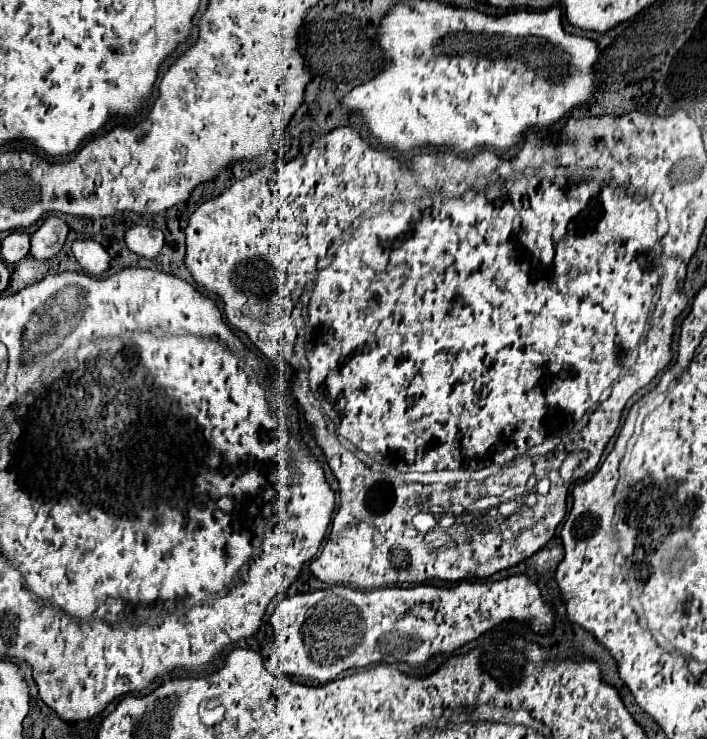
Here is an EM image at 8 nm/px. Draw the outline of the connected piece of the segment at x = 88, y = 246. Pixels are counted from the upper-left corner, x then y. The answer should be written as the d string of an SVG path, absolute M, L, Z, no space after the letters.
M76 241L72 245L72 251L74 251L74 257L76 261L88 271L88 273L94 273L94 275L100 275L108 269L108 253L104 251L104 247L96 241Z

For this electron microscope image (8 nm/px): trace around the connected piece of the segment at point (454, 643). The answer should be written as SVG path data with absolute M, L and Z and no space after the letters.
M514 575L496 583L462 581L456 587L432 587L430 584L420 583L416 587L394 585L372 591L360 591L346 585L334 585L328 589L318 589L282 599L270 617L270 625L274 629L274 651L280 659L280 671L286 675L308 677L318 683L328 683L348 669L362 669L370 663L380 661L406 661L410 665L424 665L432 655L456 651L466 641L472 641L484 631L490 631L500 625L502 619L526 621L536 633L546 633L552 629L554 613L550 607L546 607L538 587L530 583L528 577Z

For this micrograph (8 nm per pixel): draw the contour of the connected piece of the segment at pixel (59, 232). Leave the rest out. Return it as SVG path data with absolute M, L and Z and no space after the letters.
M48 217L40 229L36 233L32 233L32 247L30 247L30 255L34 259L50 259L54 257L68 235L70 227L66 225L64 219L60 217Z

